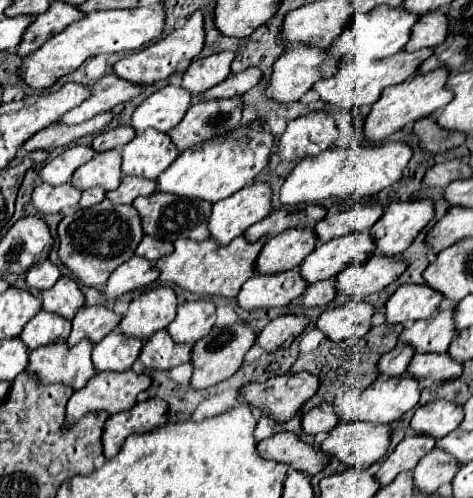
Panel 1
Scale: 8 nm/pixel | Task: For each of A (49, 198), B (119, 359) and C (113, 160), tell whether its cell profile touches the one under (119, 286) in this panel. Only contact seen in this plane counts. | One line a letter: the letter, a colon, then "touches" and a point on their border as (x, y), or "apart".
A: apart
B: apart
C: apart

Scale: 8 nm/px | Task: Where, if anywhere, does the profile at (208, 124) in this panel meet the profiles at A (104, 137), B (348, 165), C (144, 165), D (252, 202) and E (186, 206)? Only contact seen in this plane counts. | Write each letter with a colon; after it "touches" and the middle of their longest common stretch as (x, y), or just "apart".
A: apart
B: apart
C: touches (172, 142)
D: apart
E: apart

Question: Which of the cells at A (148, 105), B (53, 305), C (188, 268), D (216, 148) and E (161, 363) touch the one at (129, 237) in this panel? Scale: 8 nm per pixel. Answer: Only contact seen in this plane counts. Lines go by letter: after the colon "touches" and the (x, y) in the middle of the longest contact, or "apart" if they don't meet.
A: apart
B: touches (76, 280)
C: apart
D: apart
E: apart

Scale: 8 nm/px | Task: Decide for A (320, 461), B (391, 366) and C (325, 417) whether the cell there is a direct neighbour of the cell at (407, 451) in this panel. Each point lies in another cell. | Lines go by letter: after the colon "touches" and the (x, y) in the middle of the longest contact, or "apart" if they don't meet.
A: apart
B: apart
C: apart

